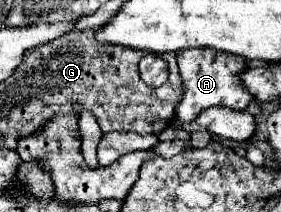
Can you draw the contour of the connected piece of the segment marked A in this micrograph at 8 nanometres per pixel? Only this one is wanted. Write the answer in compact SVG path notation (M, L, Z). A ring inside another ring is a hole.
M180 49L176 51L176 61L182 75L182 101L178 105L176 119L184 123L192 123L202 109L212 105L222 105L230 109L246 109L250 103L250 95L242 89L240 73L246 69L246 61L234 57L230 53L218 53L214 49Z

